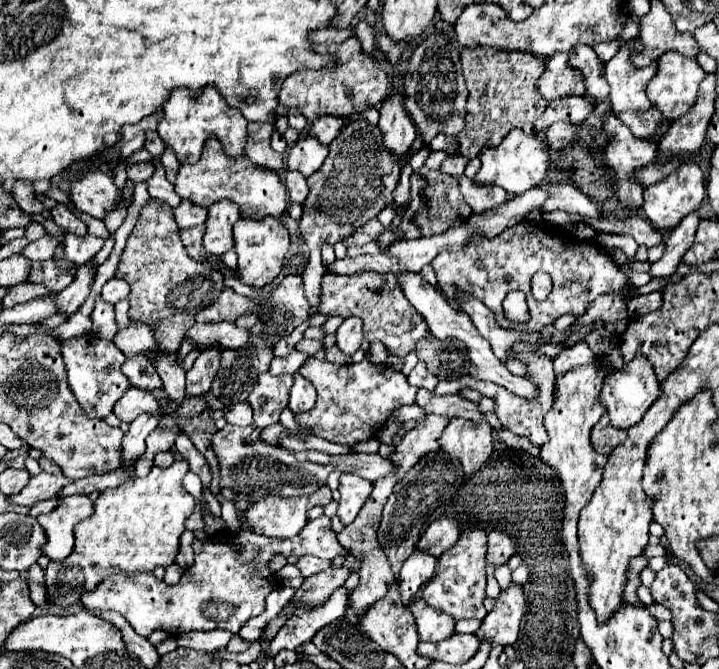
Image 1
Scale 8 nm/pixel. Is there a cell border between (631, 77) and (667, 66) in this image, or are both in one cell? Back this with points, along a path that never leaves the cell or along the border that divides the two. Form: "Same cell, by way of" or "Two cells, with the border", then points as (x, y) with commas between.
Two cells, with the border (651, 107), (651, 102), (648, 100), (647, 97), (646, 86), (647, 83), (653, 78), (653, 75), (656, 73), (657, 61)

